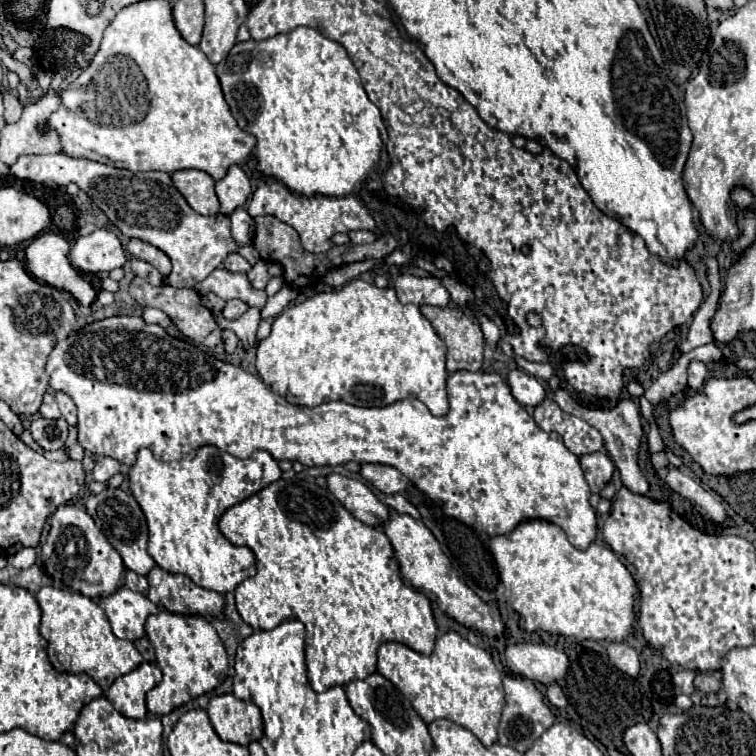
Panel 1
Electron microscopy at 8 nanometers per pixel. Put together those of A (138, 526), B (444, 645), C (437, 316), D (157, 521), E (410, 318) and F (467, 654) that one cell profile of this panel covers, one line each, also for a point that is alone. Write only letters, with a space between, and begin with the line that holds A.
A
B F
C
D
E

